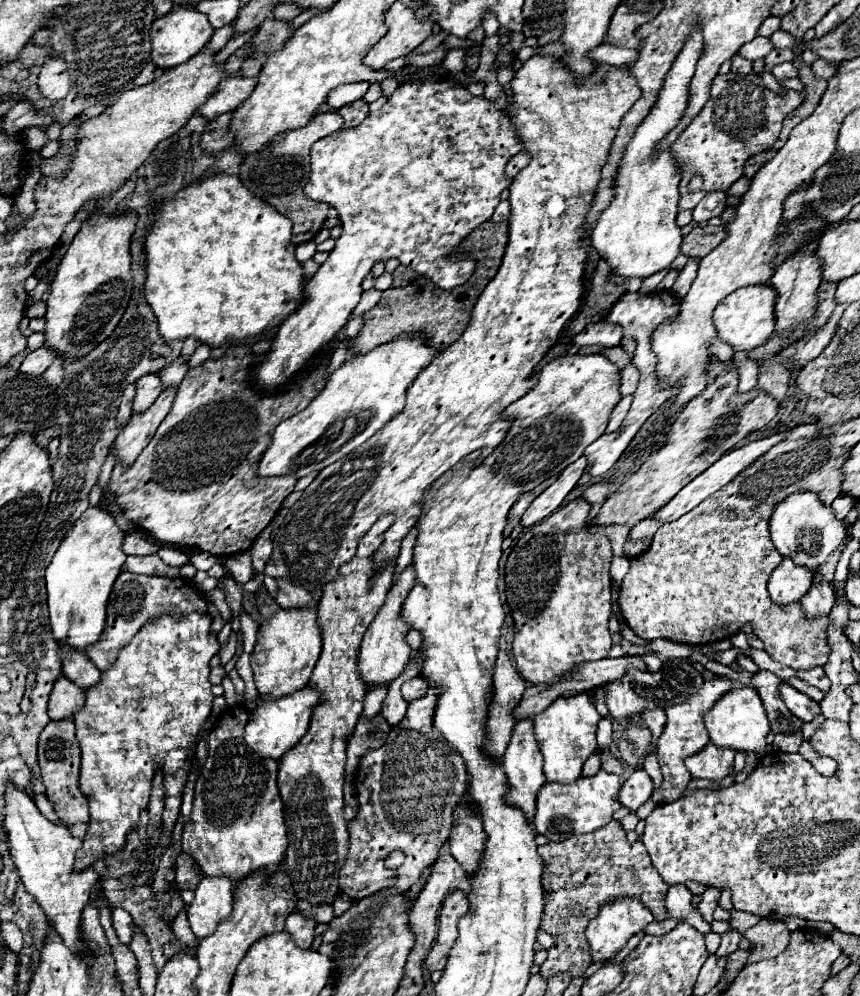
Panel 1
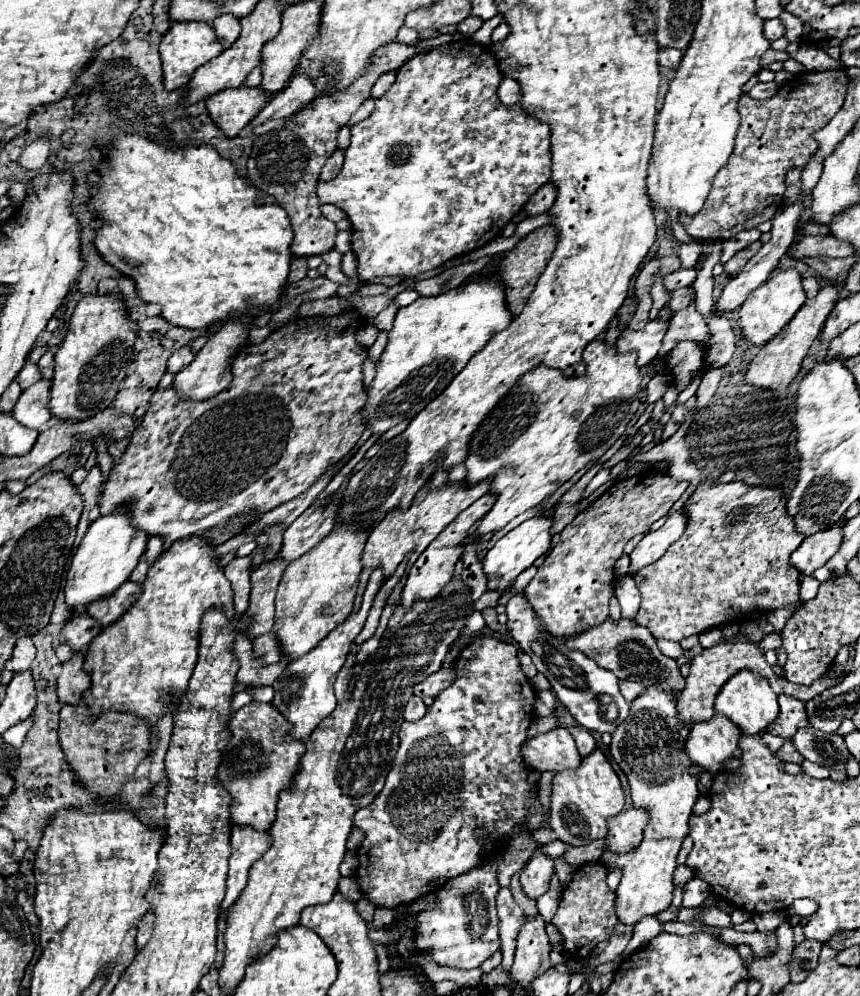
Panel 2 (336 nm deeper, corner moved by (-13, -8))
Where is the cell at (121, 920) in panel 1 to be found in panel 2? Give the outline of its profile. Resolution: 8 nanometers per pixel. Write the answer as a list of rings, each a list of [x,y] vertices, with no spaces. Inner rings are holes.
[[[148,912],[142,920],[140,920],[140,926],[138,926],[138,940],[136,940],[136,946],[138,948],[144,948],[152,936],[152,928],[154,928],[154,912]]]

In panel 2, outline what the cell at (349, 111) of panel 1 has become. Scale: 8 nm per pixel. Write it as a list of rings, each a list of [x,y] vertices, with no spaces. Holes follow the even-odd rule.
[[[336,150],[336,152],[326,160],[326,164],[324,164],[322,172],[320,172],[320,180],[322,180],[322,182],[332,180],[332,178],[340,172],[342,162],[344,162],[344,152],[342,152],[342,150]]]

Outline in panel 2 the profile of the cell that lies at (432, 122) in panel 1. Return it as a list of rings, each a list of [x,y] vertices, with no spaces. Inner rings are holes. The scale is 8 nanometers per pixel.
[[[470,38],[450,42],[446,44],[446,48],[440,46],[440,48],[414,54],[396,72],[396,82],[380,98],[374,100],[374,112],[366,120],[352,126],[352,142],[346,150],[342,170],[332,182],[320,182],[316,194],[320,204],[338,206],[340,210],[346,212],[348,220],[352,222],[352,250],[358,258],[360,280],[372,280],[376,276],[412,278],[416,274],[434,270],[456,256],[462,256],[466,252],[472,252],[488,244],[502,232],[506,222],[510,222],[514,214],[518,214],[524,208],[526,200],[550,180],[550,128],[546,128],[546,124],[542,124],[540,120],[534,120],[534,116],[526,116],[520,104],[504,106],[496,96],[500,82],[502,82],[502,74],[498,72],[498,60],[494,60],[494,52],[490,52],[488,46],[482,46]]]

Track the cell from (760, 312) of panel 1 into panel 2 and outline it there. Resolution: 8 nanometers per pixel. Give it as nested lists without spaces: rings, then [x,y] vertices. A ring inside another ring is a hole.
[[[790,268],[768,278],[746,298],[746,302],[738,310],[738,324],[740,324],[744,338],[748,338],[752,344],[760,344],[760,346],[766,344],[792,320],[792,316],[798,312],[804,300],[806,300],[806,292],[802,290],[798,270]]]

